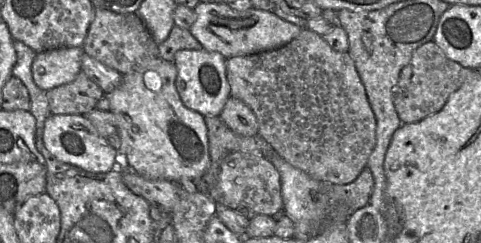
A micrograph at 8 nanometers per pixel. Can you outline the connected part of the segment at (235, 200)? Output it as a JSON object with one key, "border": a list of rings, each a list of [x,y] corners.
{"border":[[[232,152],[225,156],[212,194],[220,204],[249,221],[259,215],[272,216],[283,209],[279,172],[270,161],[252,153]]]}

